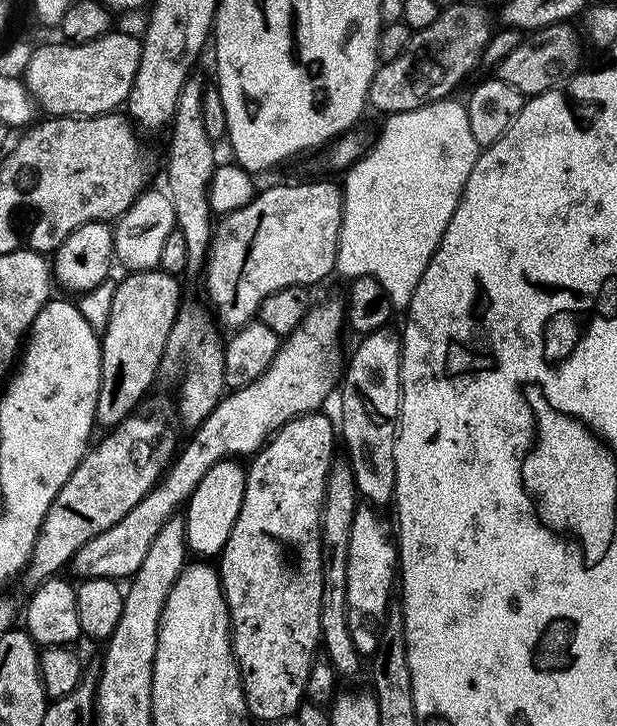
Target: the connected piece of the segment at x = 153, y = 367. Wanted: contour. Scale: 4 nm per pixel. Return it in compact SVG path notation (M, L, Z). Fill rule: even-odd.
M159 267L147 268L145 272L128 272L125 280L114 287L114 302L110 302L110 318L100 336L100 385L96 403L96 422L101 429L111 430L140 407L144 396L156 380L164 362L166 338L176 321L182 303L180 284L175 275L163 272Z

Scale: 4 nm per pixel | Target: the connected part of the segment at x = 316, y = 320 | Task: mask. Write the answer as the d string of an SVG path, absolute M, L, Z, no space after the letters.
M339 299L328 300L325 304L313 303L302 326L281 343L266 372L250 382L250 386L221 396L214 410L210 410L208 417L189 435L192 437L188 445L179 449L168 471L147 498L138 502L122 522L110 526L110 530L102 530L102 534L90 538L78 549L70 561L70 568L77 572L77 577L93 576L117 582L132 577L138 566L142 566L142 558L146 558L146 550L150 550L150 542L154 542L158 530L162 530L164 523L181 506L187 505L198 482L202 482L202 474L206 474L210 466L229 458L251 457L276 435L283 424L296 416L323 409L324 399L331 392L333 395L342 372L340 331L345 328L344 306Z

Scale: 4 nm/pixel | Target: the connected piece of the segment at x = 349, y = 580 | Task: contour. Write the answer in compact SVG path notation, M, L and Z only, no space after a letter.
M372 506L357 507L354 522L350 526L350 546L348 547L348 565L346 566L346 602L348 603L350 638L354 638L354 646L364 658L371 658L376 653L380 631L385 618L388 617L388 606L393 599L394 585L398 580L398 548L394 543L393 533L392 536L388 533L383 518L376 512L379 511Z

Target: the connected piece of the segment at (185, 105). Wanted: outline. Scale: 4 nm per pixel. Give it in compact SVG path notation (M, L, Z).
M189 78L182 86L182 94L178 94L178 106L176 113L172 116L170 133L172 137L168 140L168 185L166 191L170 202L174 206L174 218L177 229L186 238L186 258L188 259L187 271L199 273L208 259L208 248L212 244L212 233L214 231L214 213L208 197L208 187L211 178L215 174L218 165L214 142L206 134L206 122L202 122L203 98L206 91L196 78Z

